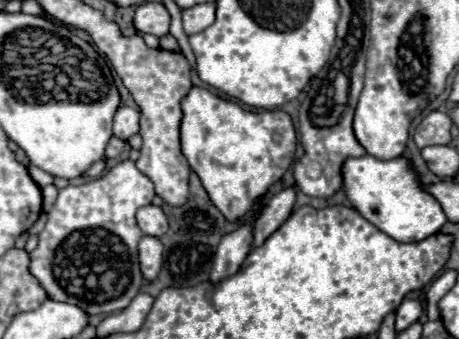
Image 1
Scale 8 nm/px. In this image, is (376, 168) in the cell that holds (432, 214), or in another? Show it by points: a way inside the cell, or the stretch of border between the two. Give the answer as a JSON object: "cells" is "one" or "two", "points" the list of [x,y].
{"cells":"one","points":[[416,219],[378,186]]}

